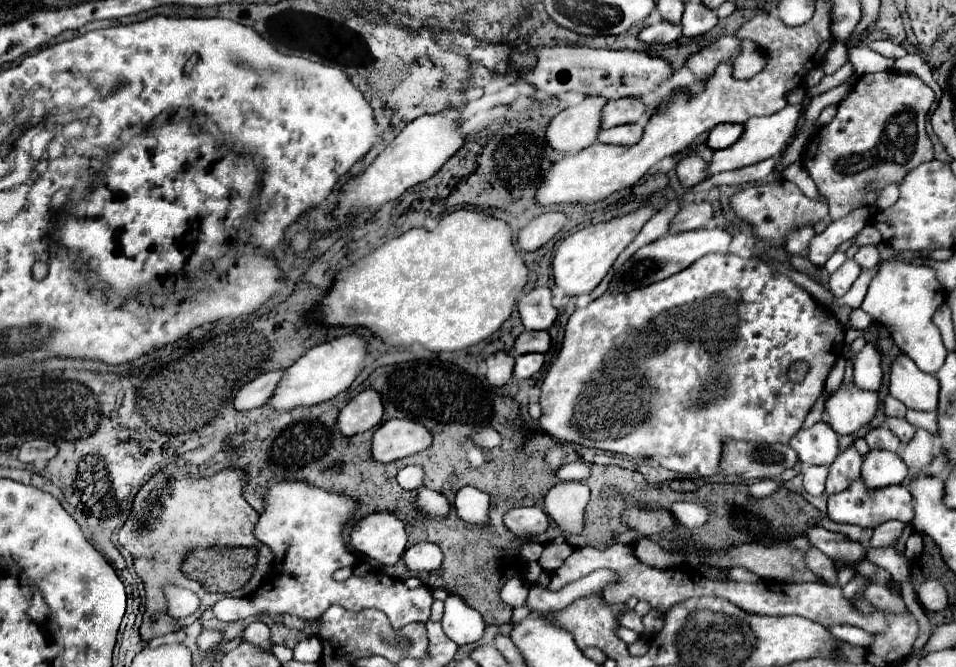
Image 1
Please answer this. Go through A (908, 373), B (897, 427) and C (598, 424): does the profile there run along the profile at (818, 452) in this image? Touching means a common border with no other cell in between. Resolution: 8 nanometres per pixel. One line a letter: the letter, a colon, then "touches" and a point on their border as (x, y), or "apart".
A: apart
B: apart
C: touches (793, 435)

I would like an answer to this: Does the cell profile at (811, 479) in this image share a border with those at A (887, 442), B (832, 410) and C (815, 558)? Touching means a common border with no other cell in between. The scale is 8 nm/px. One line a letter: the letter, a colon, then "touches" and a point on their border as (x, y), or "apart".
A: apart
B: apart
C: apart

